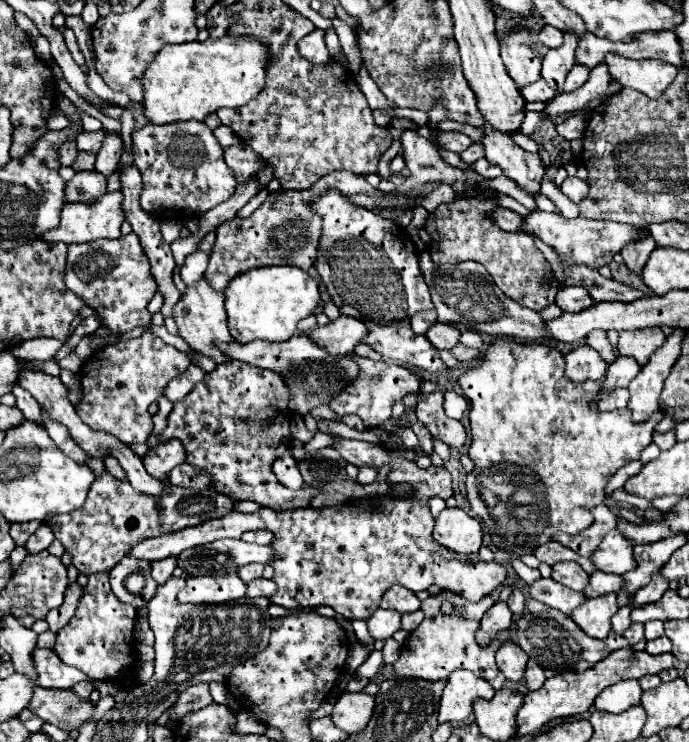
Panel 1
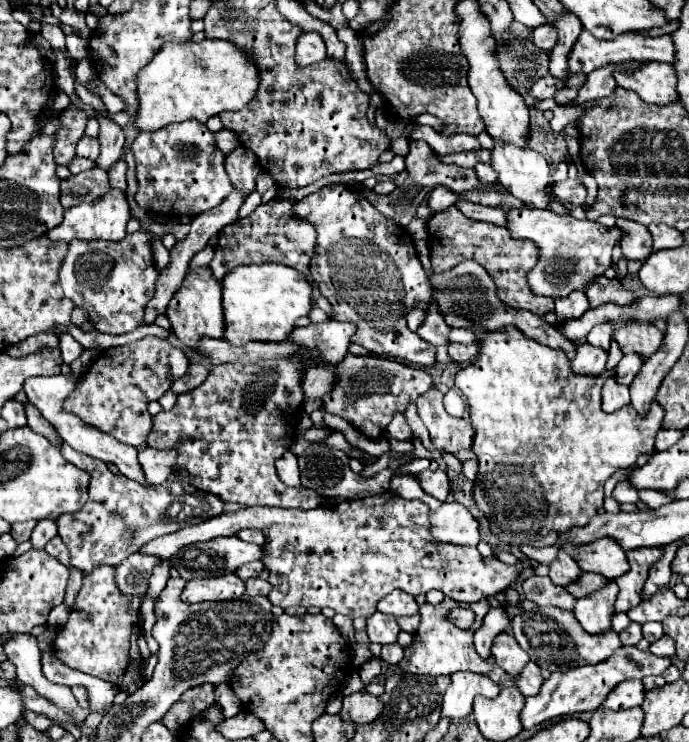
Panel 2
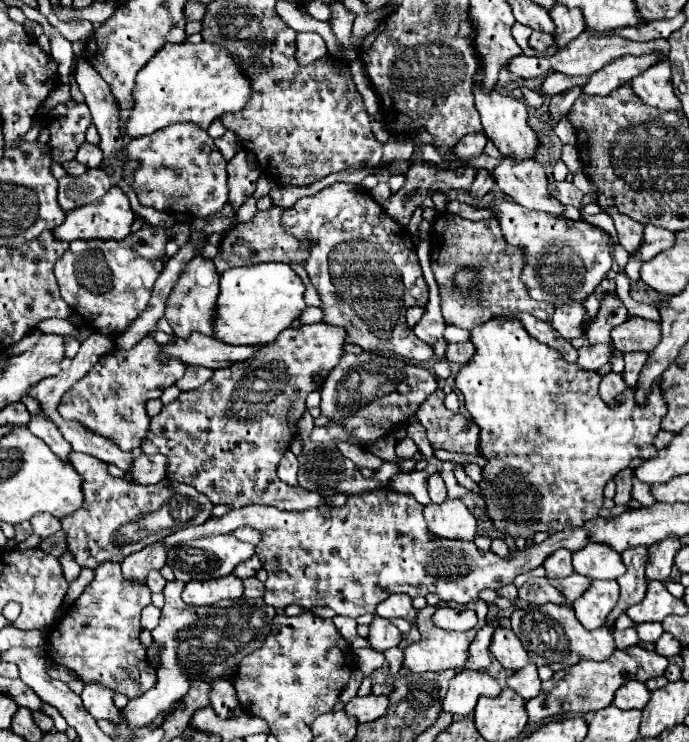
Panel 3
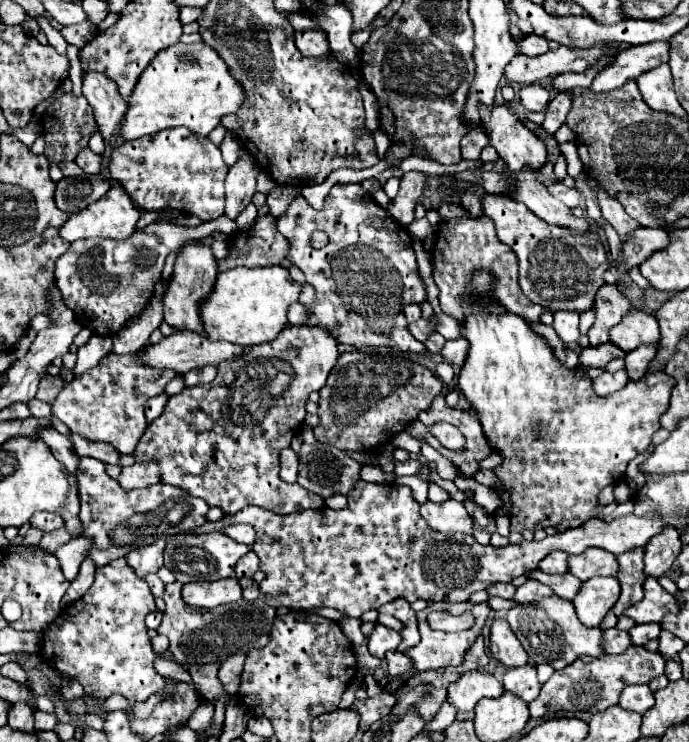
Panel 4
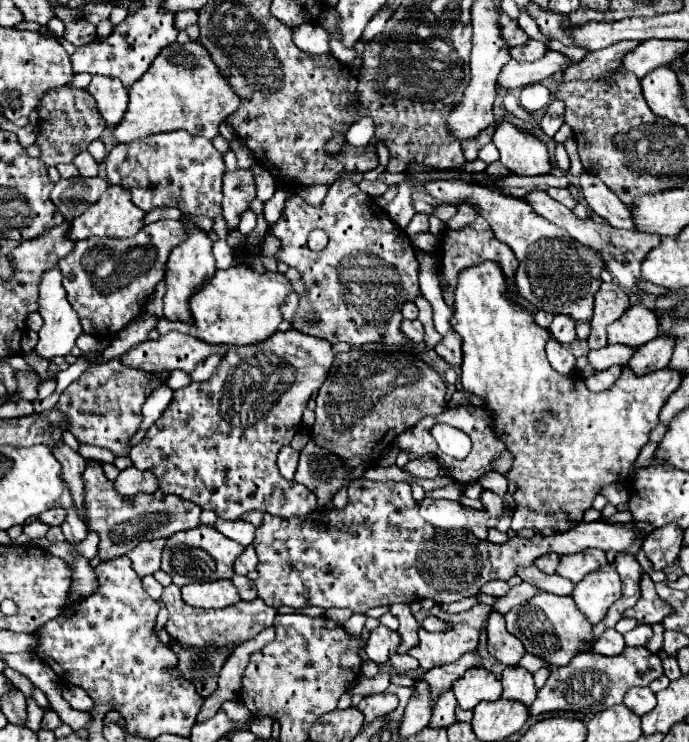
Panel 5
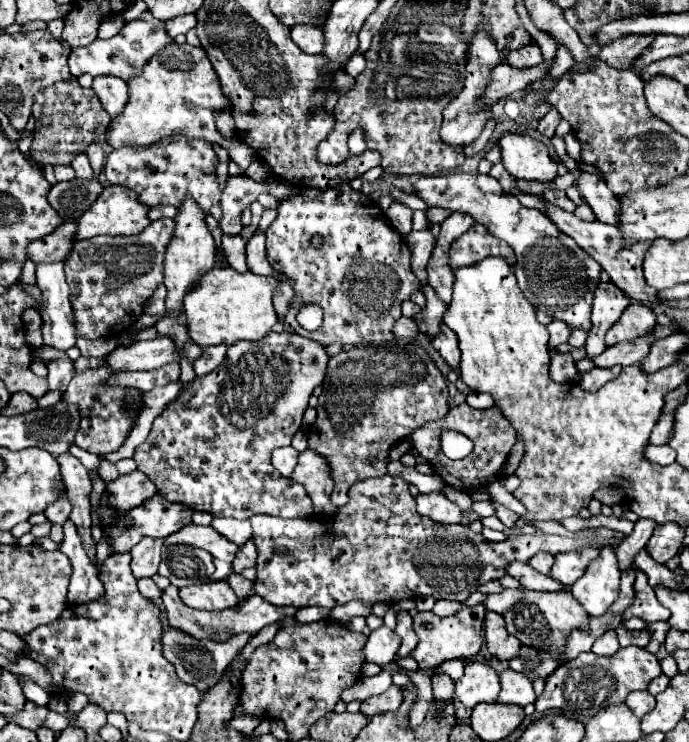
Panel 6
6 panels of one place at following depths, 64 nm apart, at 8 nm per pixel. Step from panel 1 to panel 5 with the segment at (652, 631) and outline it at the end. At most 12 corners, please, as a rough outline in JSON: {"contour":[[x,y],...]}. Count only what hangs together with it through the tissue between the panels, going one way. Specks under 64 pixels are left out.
{"contour":[[648,624],[624,634],[626,646],[646,646],[652,638]]}

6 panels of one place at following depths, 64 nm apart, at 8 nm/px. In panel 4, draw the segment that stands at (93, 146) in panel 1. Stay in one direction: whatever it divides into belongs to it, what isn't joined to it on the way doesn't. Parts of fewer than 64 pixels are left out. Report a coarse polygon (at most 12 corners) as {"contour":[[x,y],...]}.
{"contour":[[90,148],[80,150],[76,162],[86,174],[98,174],[102,158]]}

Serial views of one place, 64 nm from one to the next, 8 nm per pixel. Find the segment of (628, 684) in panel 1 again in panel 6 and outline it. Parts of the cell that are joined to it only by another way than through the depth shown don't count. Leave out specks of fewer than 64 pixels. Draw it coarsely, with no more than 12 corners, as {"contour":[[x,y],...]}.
{"contour":[[648,690],[630,692],[626,706],[638,718],[654,708]]}

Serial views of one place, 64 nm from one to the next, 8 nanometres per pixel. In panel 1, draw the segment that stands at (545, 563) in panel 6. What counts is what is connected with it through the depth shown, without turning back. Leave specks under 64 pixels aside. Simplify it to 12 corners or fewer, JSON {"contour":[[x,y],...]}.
{"contour":[[576,562],[552,566],[552,578],[572,590],[588,584],[588,574]]}

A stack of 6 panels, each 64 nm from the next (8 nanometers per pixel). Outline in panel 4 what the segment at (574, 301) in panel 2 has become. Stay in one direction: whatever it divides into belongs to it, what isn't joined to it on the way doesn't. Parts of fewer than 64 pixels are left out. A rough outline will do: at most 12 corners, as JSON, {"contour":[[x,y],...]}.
{"contour":[[556,312],[552,328],[560,340],[580,338],[578,316],[574,312]]}

